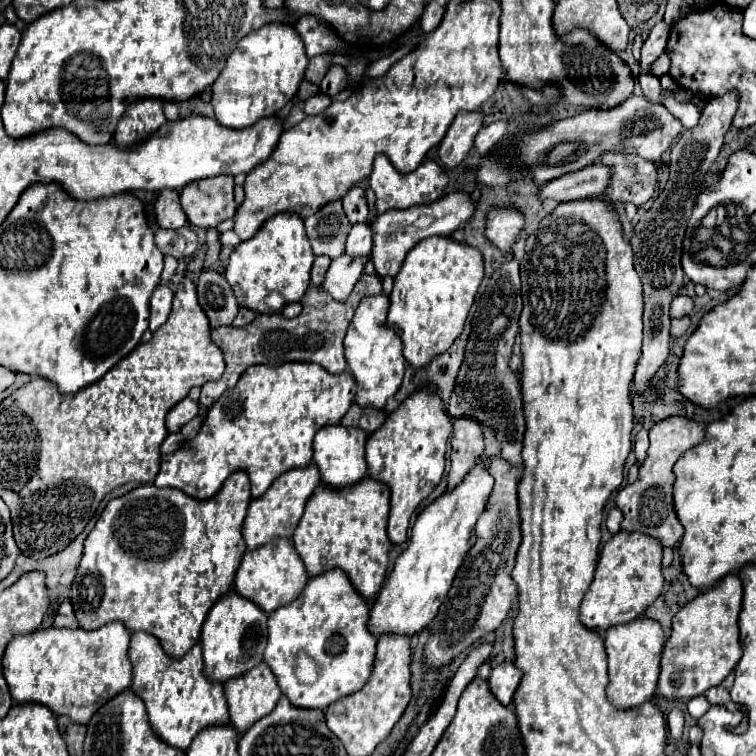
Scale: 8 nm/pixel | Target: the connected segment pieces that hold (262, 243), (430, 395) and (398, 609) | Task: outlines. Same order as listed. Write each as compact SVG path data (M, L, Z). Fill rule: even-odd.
M282 212L266 220L266 224L258 230L258 234L254 234L254 238L234 248L224 276L234 290L238 304L262 314L270 312L266 296L274 290L278 290L286 302L300 302L310 284L312 262L314 252L304 232L304 220L296 214Z
M424 388L406 398L398 406L398 410L388 414L386 422L374 434L368 436L366 442L368 476L378 482L384 482L390 488L388 538L394 544L406 542L414 510L438 486L444 472L444 456L450 434L452 434L450 416L444 412L440 396L434 390Z
M480 460L452 492L444 492L426 510L420 512L412 528L408 548L398 556L392 574L382 586L368 618L368 630L380 638L382 634L414 636L422 632L436 616L442 600L446 598L456 570L460 568L466 552L474 542L474 524L484 512L488 494L492 492L494 478L486 474L486 460Z

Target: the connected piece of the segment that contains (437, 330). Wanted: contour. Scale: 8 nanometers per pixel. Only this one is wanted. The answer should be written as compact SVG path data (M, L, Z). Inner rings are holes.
M432 236L410 250L394 278L386 320L388 328L400 336L404 344L404 358L410 366L428 366L430 358L444 354L454 344L464 330L466 316L474 304L482 278L482 254L468 244L454 242L446 236Z

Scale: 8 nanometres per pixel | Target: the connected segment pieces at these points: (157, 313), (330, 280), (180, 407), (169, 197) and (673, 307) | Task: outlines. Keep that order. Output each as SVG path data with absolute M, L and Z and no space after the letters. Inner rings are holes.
M164 284L156 286L156 290L150 298L150 330L152 332L166 322L170 310L172 310L172 298L174 298L174 294L168 286L164 286Z
M342 254L340 258L332 260L322 288L332 298L346 300L350 296L350 292L354 290L358 278L364 274L364 266L366 266L368 260L370 260L370 256L366 256L366 258L350 258L348 254Z
M184 398L182 402L178 402L166 416L166 426L168 432L180 432L180 428L190 422L194 416L198 414L198 402Z
M162 190L154 204L156 224L160 228L182 228L188 220L180 206L180 194L176 190Z
M676 296L670 304L670 318L682 318L688 316L692 310L692 298L688 296Z

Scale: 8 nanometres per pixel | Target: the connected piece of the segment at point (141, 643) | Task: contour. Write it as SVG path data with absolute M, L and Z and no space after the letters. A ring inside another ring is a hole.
M132 632L128 658L132 664L130 688L138 698L142 698L154 734L168 746L186 752L198 732L210 726L226 726L230 722L222 684L212 682L204 676L200 644L196 644L182 658L170 658L152 634Z

